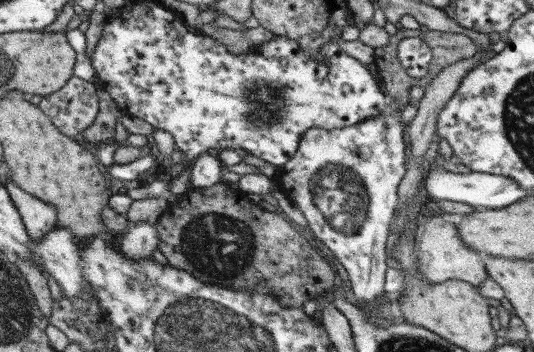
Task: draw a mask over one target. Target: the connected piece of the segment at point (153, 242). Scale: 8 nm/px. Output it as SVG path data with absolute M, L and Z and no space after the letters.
M140 220L137 224L130 224L127 231L118 238L122 253L133 262L140 262L142 258L152 258L160 243L160 234L155 224Z

